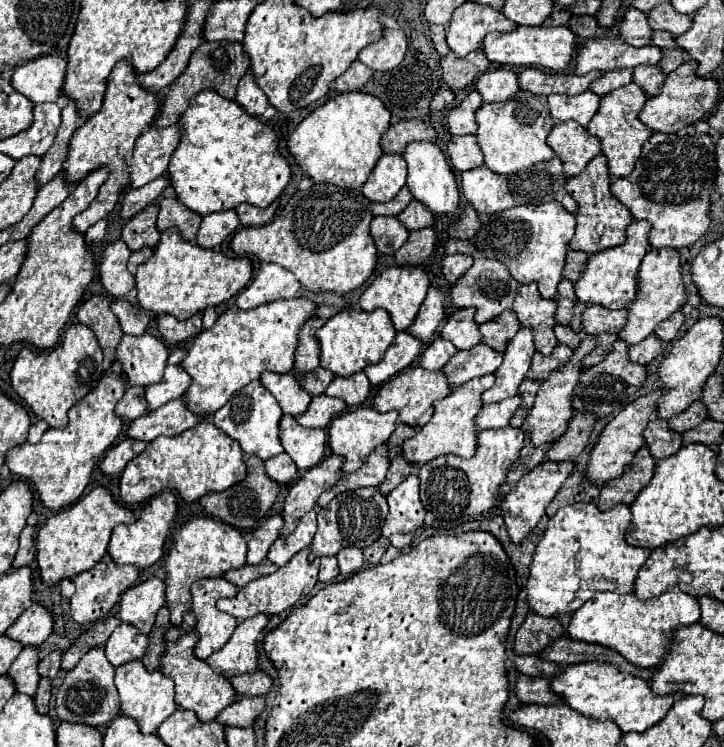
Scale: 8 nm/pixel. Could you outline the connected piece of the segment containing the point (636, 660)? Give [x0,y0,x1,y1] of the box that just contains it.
[568,587,700,667]

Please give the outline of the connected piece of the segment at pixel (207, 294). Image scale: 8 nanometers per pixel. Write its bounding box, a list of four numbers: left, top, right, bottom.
[136,229,252,319]

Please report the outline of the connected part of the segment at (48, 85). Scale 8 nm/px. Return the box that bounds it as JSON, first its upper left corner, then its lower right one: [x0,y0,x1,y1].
[12,55,68,103]

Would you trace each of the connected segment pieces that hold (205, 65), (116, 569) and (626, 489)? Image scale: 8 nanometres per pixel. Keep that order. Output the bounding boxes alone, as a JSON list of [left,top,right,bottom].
[[154,41,250,127],[70,555,140,623],[598,447,656,511]]

